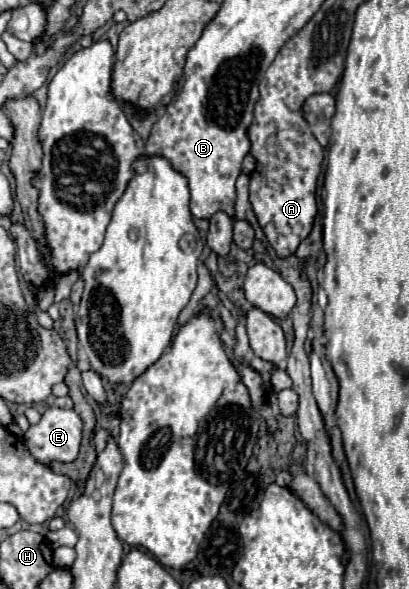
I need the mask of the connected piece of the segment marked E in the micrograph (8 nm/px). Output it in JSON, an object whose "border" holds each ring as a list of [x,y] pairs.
{"border":[[[50,406],[42,414],[40,422],[30,426],[30,430],[24,434],[28,452],[34,456],[34,460],[38,460],[44,466],[50,466],[52,462],[74,462],[78,458],[80,440],[82,440],[82,418],[74,410],[56,406]]]}

